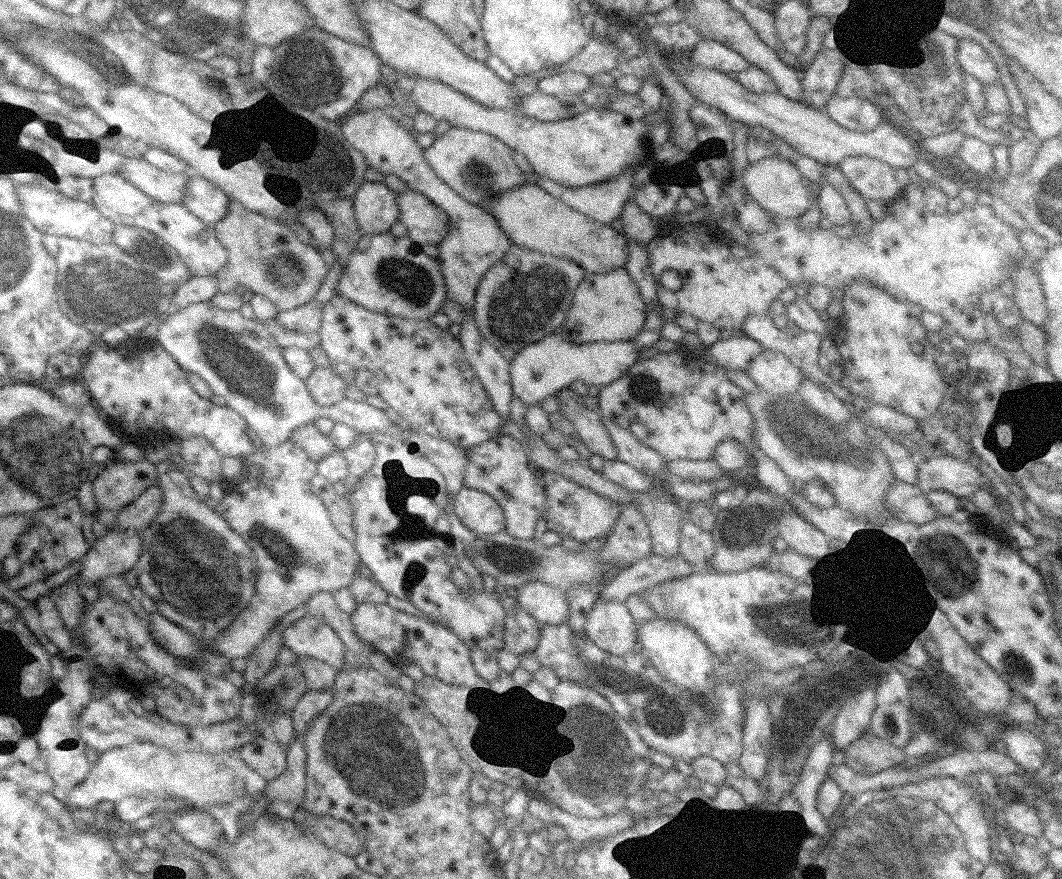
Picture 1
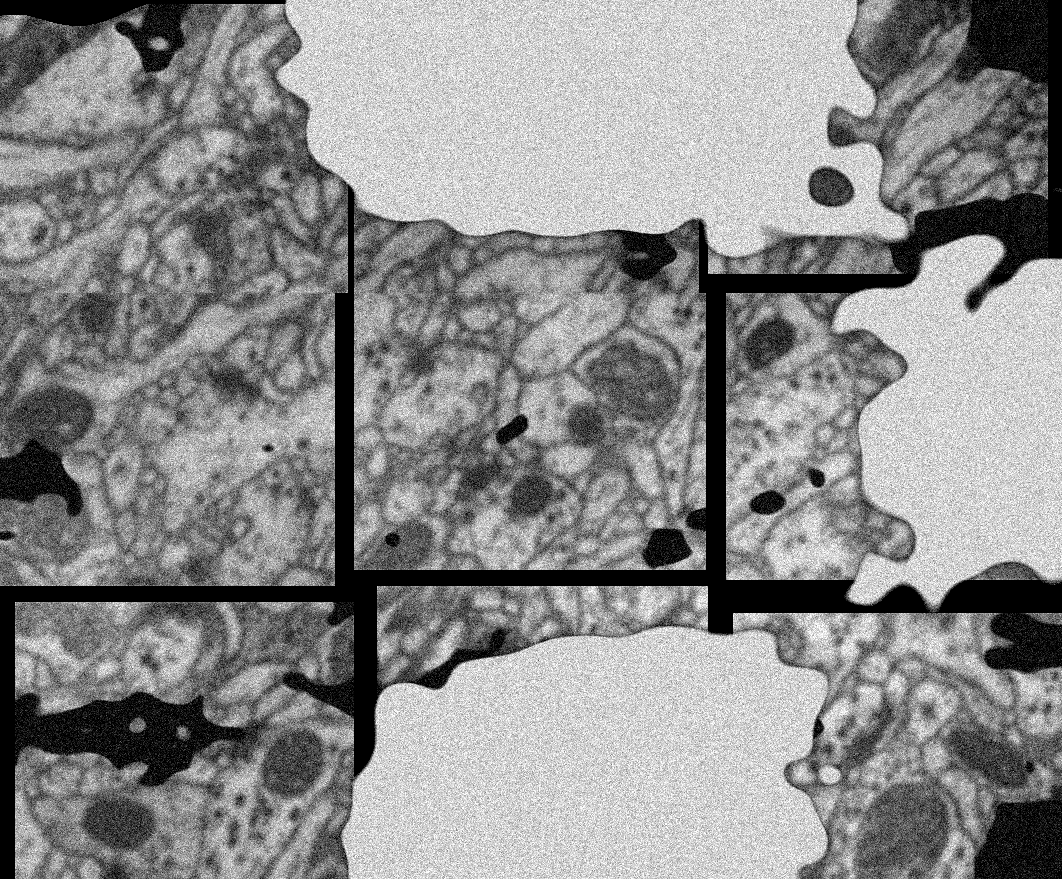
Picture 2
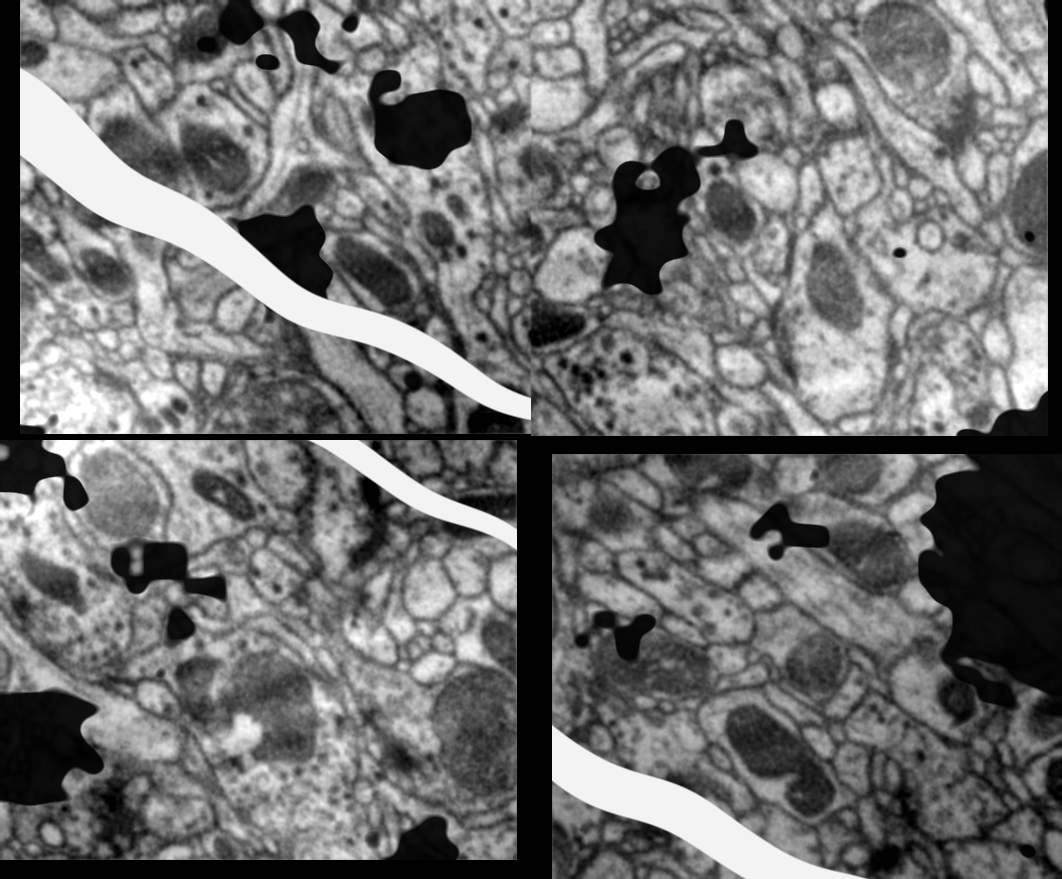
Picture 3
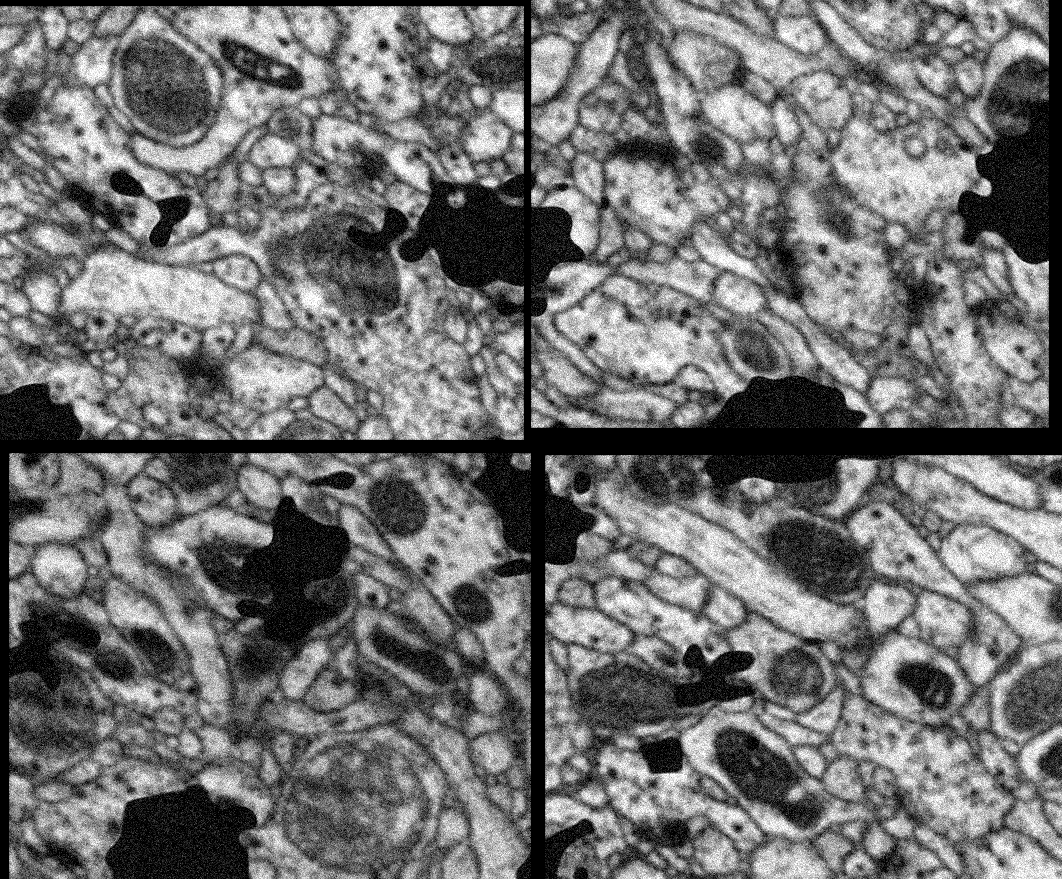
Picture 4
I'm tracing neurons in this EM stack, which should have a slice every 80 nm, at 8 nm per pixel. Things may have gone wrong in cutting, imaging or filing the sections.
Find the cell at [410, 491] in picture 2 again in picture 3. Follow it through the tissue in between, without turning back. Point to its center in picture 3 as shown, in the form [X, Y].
[737, 364]

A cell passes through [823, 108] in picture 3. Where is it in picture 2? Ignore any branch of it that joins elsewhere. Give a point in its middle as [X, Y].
[263, 288]

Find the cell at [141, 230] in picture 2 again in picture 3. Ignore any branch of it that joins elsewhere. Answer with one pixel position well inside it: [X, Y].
[986, 82]

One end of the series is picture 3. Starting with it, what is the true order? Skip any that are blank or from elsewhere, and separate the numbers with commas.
3, 4, 1, 2

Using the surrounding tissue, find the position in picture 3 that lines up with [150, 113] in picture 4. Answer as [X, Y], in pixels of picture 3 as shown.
[97, 520]

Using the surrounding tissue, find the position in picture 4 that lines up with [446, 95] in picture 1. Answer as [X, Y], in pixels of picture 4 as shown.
[950, 491]

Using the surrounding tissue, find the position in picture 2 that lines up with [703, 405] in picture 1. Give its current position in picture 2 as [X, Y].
[475, 523]

